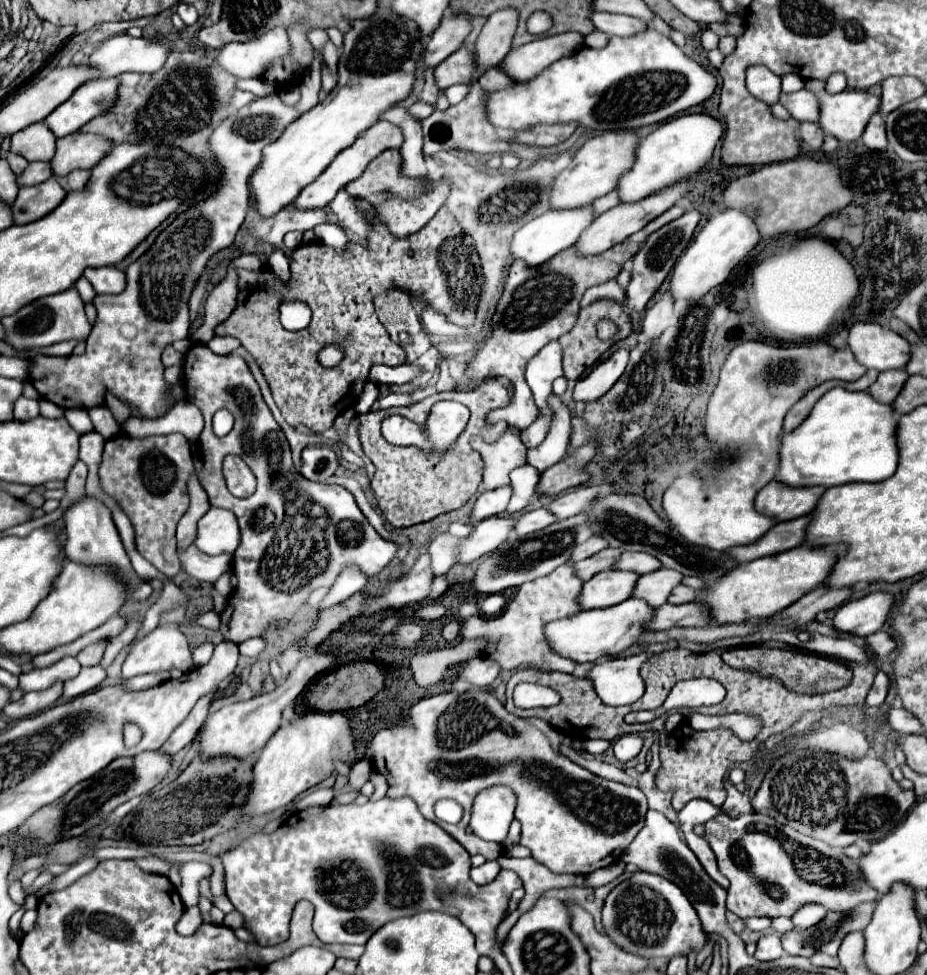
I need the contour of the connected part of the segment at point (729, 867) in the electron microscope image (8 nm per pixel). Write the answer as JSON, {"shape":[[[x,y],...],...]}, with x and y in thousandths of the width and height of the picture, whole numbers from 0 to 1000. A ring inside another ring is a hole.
{"shape":[[[779,834],[775,840],[759,844],[759,861],[775,881],[777,895],[787,904],[783,930],[798,943],[854,941],[872,926],[915,936],[932,924],[947,922],[945,912],[932,904],[926,885],[915,881],[908,871],[869,858],[850,846],[831,850],[835,846],[833,840],[820,834],[805,834],[796,840],[785,840]]]}

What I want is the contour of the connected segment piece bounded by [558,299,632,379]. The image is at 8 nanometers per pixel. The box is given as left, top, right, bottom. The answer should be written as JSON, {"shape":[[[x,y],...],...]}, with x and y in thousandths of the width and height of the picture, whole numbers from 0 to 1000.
{"shape":[[[647,307],[647,309],[630,315],[626,319],[626,325],[624,325],[621,335],[615,342],[611,342],[611,344],[606,344],[602,348],[604,354],[606,354],[606,370],[608,370],[608,387],[611,389],[626,389],[626,385],[634,376],[639,376],[660,356],[662,350],[647,350],[645,344],[643,344],[643,329],[645,327],[652,327],[652,325],[654,327],[667,327],[667,335],[669,335],[667,346],[677,346],[682,342],[682,327],[675,321],[673,311],[665,311],[665,309],[658,309],[658,307]]]}

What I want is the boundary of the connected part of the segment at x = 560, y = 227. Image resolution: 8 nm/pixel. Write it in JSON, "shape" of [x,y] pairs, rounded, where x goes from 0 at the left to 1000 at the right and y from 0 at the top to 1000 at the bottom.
{"shape":[[[639,208],[630,210],[626,214],[604,214],[604,216],[593,214],[587,221],[567,229],[565,235],[557,237],[550,257],[557,266],[565,266],[570,272],[585,272],[600,259],[617,253],[626,245],[626,239],[630,239],[630,235],[634,235],[634,231],[639,231],[641,225],[643,225],[643,221],[639,214]]]}

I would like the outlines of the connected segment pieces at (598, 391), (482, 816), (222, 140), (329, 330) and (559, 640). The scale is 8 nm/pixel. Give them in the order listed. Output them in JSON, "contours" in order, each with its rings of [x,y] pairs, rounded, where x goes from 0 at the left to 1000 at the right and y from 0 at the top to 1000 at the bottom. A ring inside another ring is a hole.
{"contours":[[[[675,358],[662,360],[654,370],[643,374],[639,378],[639,383],[634,383],[634,387],[630,387],[621,393],[619,411],[634,413],[634,411],[647,409],[669,389],[675,374],[677,374],[677,360]]],[[[529,807],[511,819],[507,848],[522,863],[542,865],[554,840],[557,817],[548,807]]],[[[339,52],[339,61],[326,81],[326,102],[317,110],[306,108],[300,97],[283,99],[246,120],[246,124],[242,124],[229,136],[227,153],[242,175],[233,200],[194,218],[181,231],[181,235],[170,241],[166,251],[136,276],[136,296],[132,301],[101,305],[106,327],[93,350],[91,364],[41,364],[35,368],[32,391],[47,409],[65,415],[67,419],[99,419],[112,415],[114,401],[121,401],[127,409],[147,415],[155,430],[170,430],[179,424],[177,417],[181,401],[183,405],[188,403],[190,411],[198,409],[194,395],[181,395],[177,391],[177,374],[173,364],[179,354],[190,350],[188,337],[194,323],[196,346],[203,344],[203,305],[207,294],[227,262],[248,253],[259,231],[263,229],[263,223],[272,210],[268,184],[283,165],[283,153],[298,145],[315,124],[345,106],[345,91],[345,56]]],[[[384,204],[384,212],[388,214],[393,227],[399,231],[395,253],[391,253],[386,249],[378,249],[375,257],[371,262],[365,262],[358,253],[354,253],[345,247],[337,247],[330,251],[326,249],[313,262],[313,286],[311,288],[304,288],[291,276],[259,278],[259,288],[287,288],[289,294],[272,298],[270,305],[263,311],[255,313],[250,323],[244,329],[239,329],[237,333],[233,333],[233,337],[231,337],[233,344],[259,346],[261,354],[276,368],[283,385],[287,387],[293,407],[296,407],[304,428],[309,430],[309,434],[315,438],[326,434],[337,444],[350,444],[352,440],[356,440],[360,430],[371,419],[375,419],[384,413],[386,405],[391,403],[391,399],[395,395],[397,381],[403,372],[414,372],[414,374],[427,376],[438,370],[436,358],[421,348],[419,339],[406,325],[406,319],[403,319],[406,301],[416,301],[419,296],[431,296],[431,298],[451,303],[457,311],[466,313],[468,317],[475,317],[475,321],[485,331],[490,331],[494,335],[507,335],[507,333],[511,333],[513,309],[518,309],[518,296],[522,294],[522,280],[520,280],[520,272],[518,272],[518,264],[513,259],[511,247],[509,247],[509,243],[505,243],[505,239],[501,239],[501,235],[496,235],[496,231],[488,223],[488,218],[483,218],[483,212],[477,212],[466,223],[466,227],[462,227],[453,237],[444,239],[442,243],[434,243],[434,245],[425,243],[421,239],[419,231],[414,231],[414,227],[403,223],[403,214],[397,206]],[[313,307],[328,309],[339,321],[337,331],[324,342],[309,339],[300,327],[302,313]],[[354,352],[362,352],[369,356],[371,366],[369,366],[367,374],[360,374],[360,376],[345,374],[343,362]]],[[[680,612],[673,618],[654,623],[654,625],[636,625],[628,627],[617,635],[604,635],[589,641],[589,655],[595,666],[608,674],[615,674],[621,680],[645,678],[649,674],[665,674],[682,659],[690,655],[693,649],[699,647],[699,637],[706,631],[706,623],[688,612]]]]}

